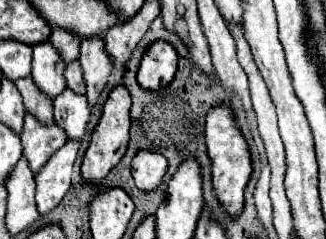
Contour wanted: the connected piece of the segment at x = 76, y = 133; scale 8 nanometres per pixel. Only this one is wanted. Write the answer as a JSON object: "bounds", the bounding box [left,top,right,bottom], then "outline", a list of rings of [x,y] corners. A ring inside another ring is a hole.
{"bounds":[54,88,90,140],"outline":[[[66,88],[62,96],[56,96],[54,118],[56,118],[56,124],[66,132],[68,140],[82,140],[90,118],[86,96],[76,96]]]}

